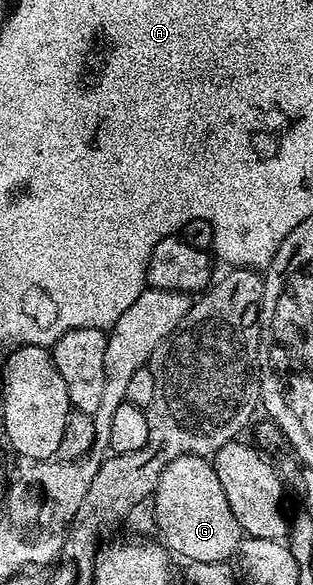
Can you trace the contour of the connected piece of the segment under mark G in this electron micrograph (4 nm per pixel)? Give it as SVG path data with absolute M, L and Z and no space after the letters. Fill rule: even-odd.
M183 454L178 460L170 460L162 468L154 497L156 529L163 545L173 555L181 554L188 562L228 562L237 553L242 531L207 457Z

